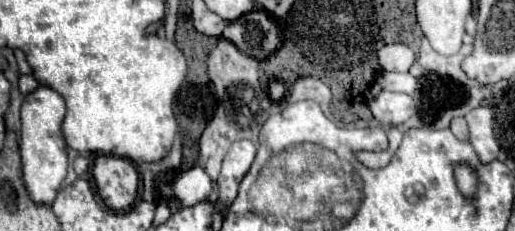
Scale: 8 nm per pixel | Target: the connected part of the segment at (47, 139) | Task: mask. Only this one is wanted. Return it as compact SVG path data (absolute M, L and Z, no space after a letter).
M38 87L22 103L20 155L22 155L24 183L26 183L26 189L30 193L30 199L36 205L52 205L58 191L60 191L60 185L68 173L66 141L62 135L64 115L66 115L64 99L50 87Z

